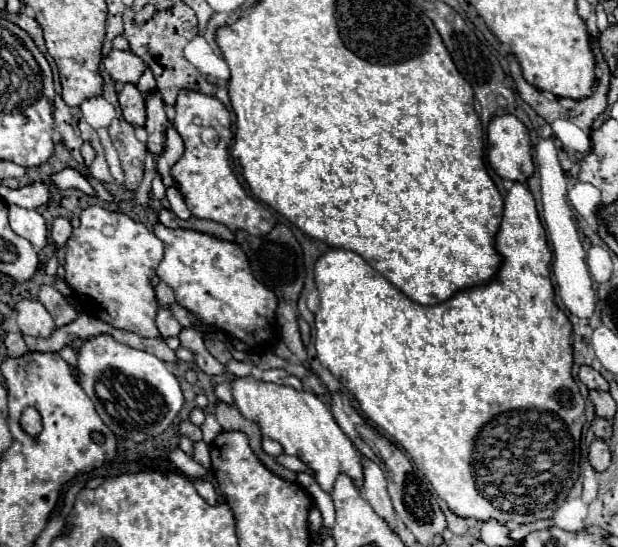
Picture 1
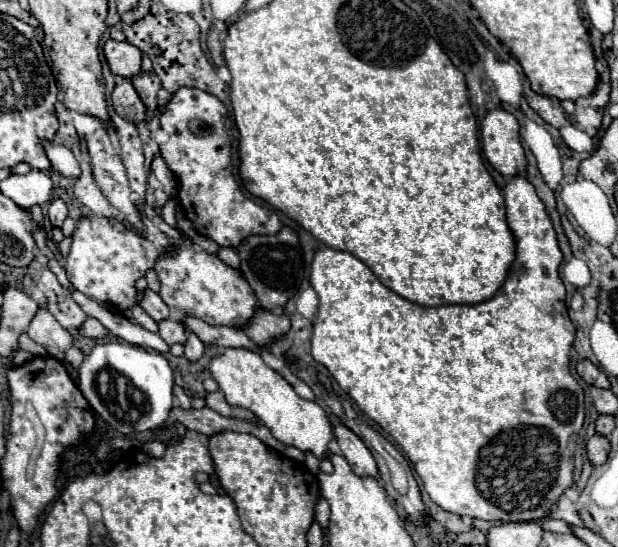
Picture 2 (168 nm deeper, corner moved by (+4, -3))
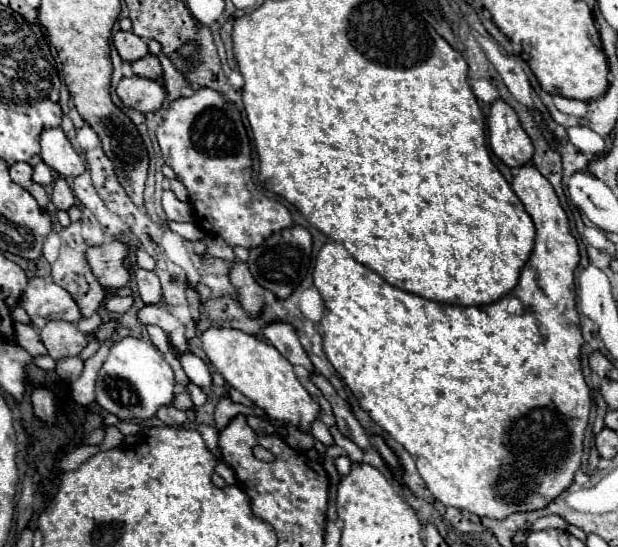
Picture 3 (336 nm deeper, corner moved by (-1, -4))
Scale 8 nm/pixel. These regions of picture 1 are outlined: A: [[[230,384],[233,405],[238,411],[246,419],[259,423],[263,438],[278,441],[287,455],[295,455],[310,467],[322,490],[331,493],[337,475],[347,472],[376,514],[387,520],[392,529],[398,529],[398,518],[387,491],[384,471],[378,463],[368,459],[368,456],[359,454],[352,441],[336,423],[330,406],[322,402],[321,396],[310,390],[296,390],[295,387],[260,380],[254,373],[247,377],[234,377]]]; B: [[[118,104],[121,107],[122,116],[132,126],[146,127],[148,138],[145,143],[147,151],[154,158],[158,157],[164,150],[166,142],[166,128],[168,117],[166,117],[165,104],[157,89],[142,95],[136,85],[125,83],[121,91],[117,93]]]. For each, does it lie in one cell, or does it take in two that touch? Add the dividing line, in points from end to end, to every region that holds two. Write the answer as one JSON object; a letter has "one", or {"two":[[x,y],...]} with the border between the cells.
{"A":{"two":[[361,455],[361,472],[360,488]]},"B":{"two":[[145,95],[146,117],[144,125]]}}

